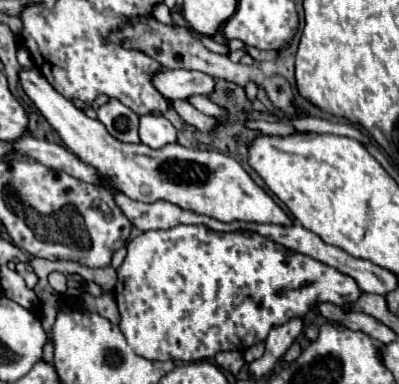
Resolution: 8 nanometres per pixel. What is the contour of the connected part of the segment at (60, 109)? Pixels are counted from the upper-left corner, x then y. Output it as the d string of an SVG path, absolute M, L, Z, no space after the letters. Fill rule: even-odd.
M23 67L19 71L19 83L25 95L59 133L65 147L79 155L81 161L93 165L101 177L111 179L111 183L127 197L145 203L163 199L181 209L191 209L227 223L255 221L293 225L291 217L247 175L247 171L233 157L227 157L215 149L189 149L179 143L165 145L163 149L151 149L143 143L133 145L117 141L107 133L101 121L89 119L81 109L57 93L35 67Z

